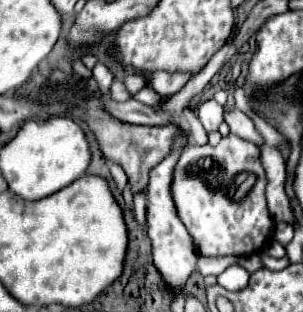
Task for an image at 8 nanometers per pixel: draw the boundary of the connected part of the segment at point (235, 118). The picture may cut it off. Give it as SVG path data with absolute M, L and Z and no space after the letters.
M238 109L224 111L224 121L230 125L230 131L234 131L236 135L240 135L240 137L256 143L256 145L262 145L262 137L258 135L252 119L246 117L242 111L238 111Z

